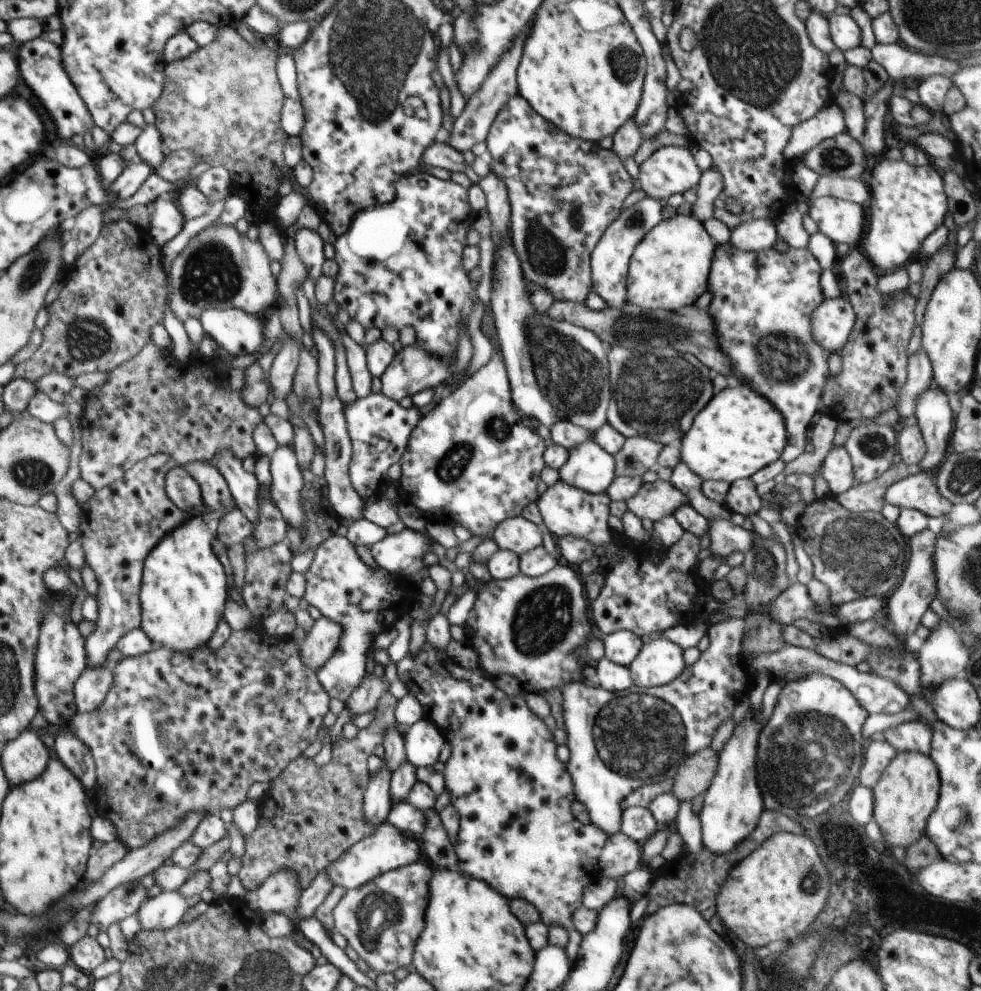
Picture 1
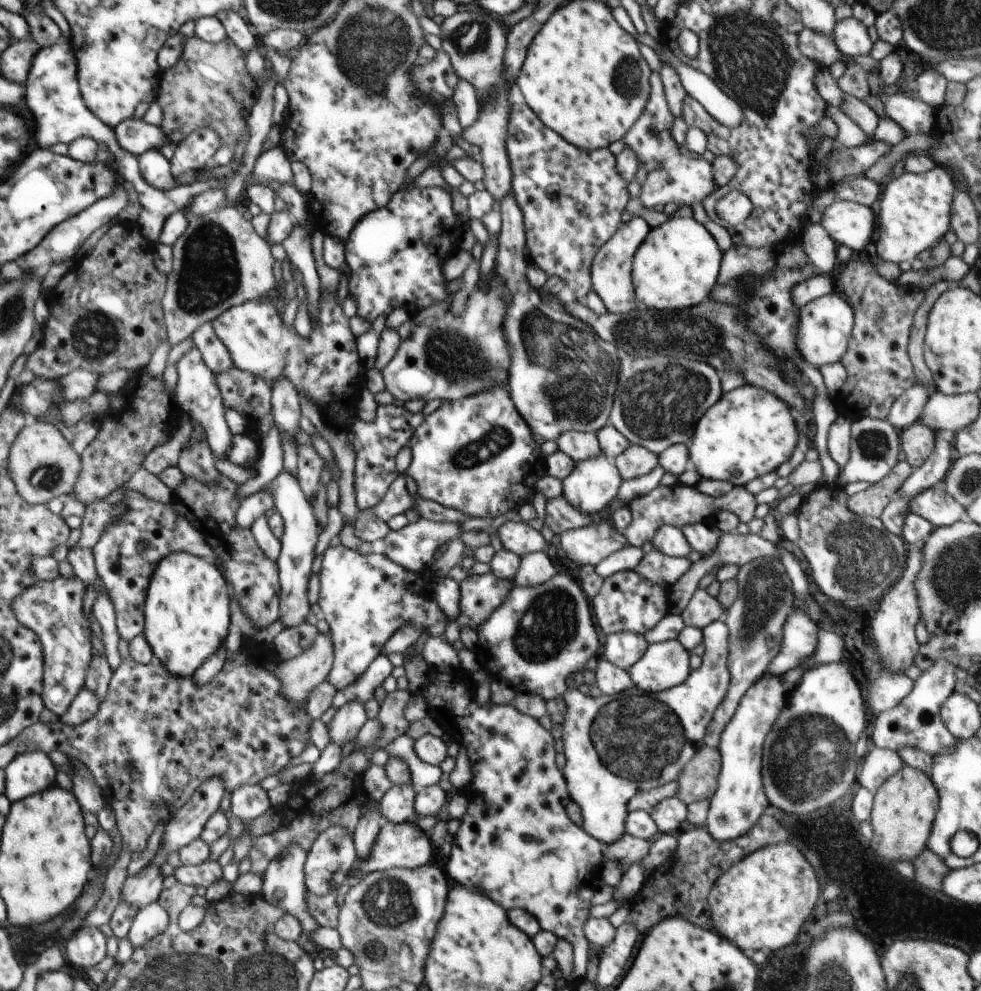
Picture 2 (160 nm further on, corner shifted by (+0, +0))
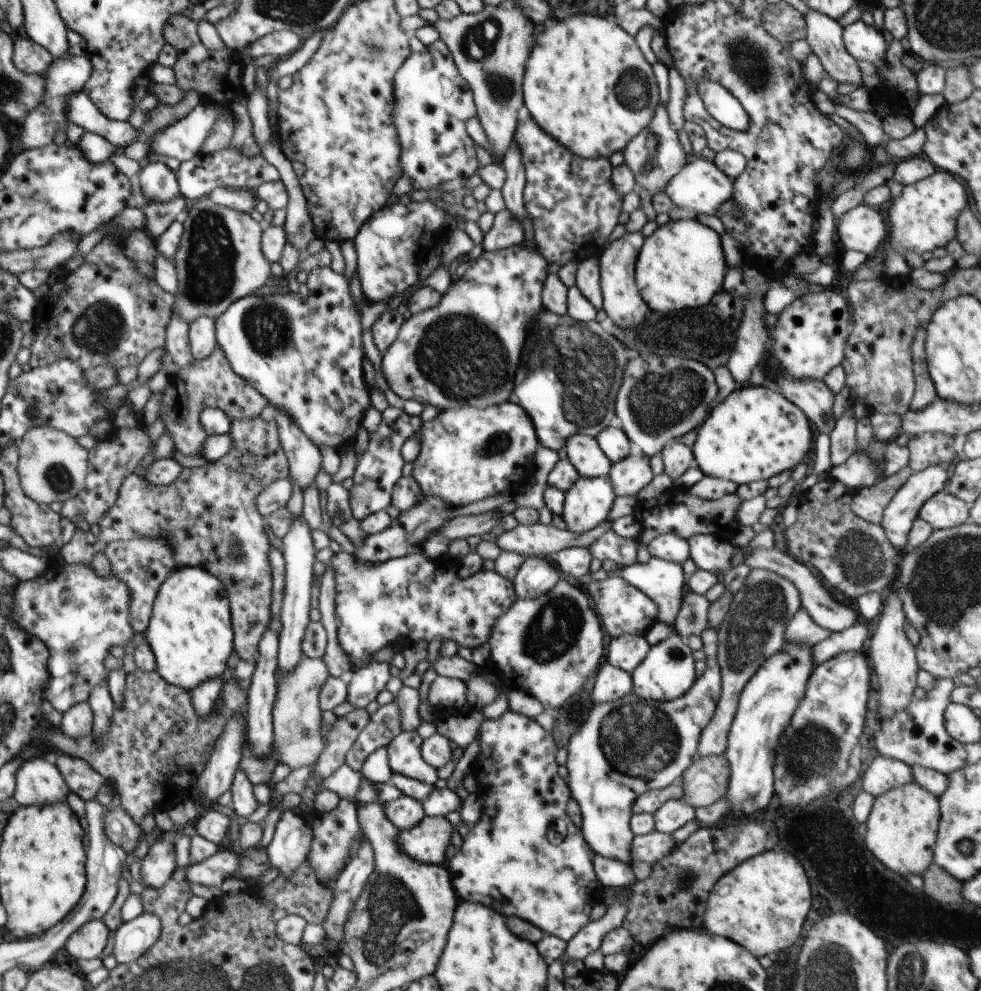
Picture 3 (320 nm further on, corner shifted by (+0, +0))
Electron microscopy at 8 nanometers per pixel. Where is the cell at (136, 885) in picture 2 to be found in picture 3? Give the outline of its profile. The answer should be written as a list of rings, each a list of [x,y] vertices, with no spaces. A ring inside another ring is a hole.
[[[163,831],[141,861],[141,876],[148,888],[159,889],[171,878],[176,868],[175,838],[174,831]]]

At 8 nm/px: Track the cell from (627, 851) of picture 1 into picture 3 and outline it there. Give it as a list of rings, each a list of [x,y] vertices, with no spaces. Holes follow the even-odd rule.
[[[652,831],[645,835],[636,835],[631,844],[631,860],[644,861],[654,865],[665,856],[672,854],[678,844],[671,834],[660,831]]]

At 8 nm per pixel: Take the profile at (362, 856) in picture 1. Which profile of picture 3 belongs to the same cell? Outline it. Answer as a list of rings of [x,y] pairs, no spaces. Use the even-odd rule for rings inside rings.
[[[443,816],[424,817],[418,825],[410,830],[400,831],[397,841],[403,851],[415,861],[420,861],[429,865],[446,865],[448,861],[448,846],[457,843],[460,828],[454,827]]]

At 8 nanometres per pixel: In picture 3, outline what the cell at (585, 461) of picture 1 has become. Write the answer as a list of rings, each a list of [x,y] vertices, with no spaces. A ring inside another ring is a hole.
[[[579,477],[565,492],[562,518],[567,529],[579,535],[592,530],[609,518],[615,498],[609,477]]]

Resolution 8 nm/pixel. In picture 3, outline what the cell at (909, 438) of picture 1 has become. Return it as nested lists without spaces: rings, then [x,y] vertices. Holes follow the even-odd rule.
[[[941,432],[910,436],[907,447],[909,450],[908,466],[914,473],[934,465],[950,468],[952,460],[956,458],[954,437]]]

